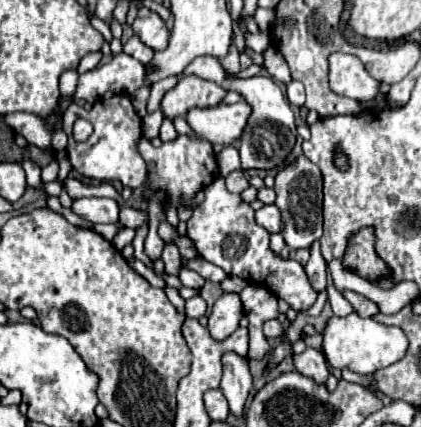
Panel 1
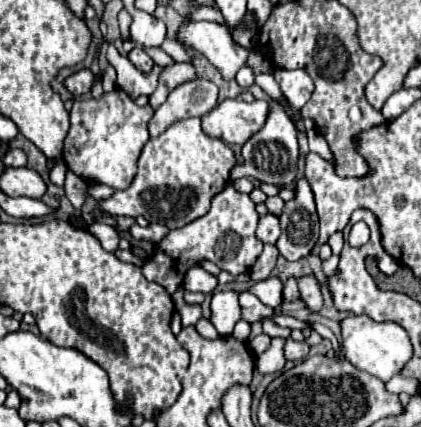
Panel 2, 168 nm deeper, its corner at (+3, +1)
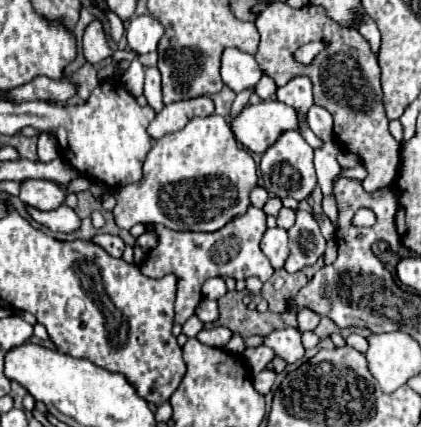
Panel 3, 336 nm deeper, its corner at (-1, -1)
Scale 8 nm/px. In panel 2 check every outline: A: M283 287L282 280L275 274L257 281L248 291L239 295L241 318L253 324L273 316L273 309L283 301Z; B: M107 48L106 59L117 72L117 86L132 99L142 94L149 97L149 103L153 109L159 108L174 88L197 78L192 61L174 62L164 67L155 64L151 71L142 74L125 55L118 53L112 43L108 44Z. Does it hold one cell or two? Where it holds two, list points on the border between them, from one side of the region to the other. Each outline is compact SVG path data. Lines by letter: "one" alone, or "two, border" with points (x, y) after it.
A: two, border (248, 291), (260, 300), (272, 309)
B: two, border (162, 67), (157, 77), (157, 84), (149, 96)

